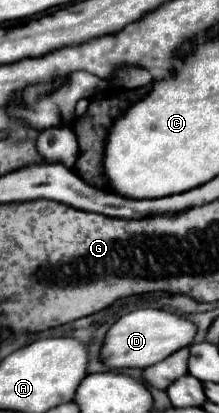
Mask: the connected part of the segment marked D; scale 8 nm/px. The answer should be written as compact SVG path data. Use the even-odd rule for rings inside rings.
M139 308L121 316L109 328L105 344L101 348L101 360L107 368L113 368L113 370L147 368L171 356L175 350L191 346L195 334L197 334L197 326L183 316L177 316L169 310L159 310L159 308Z

